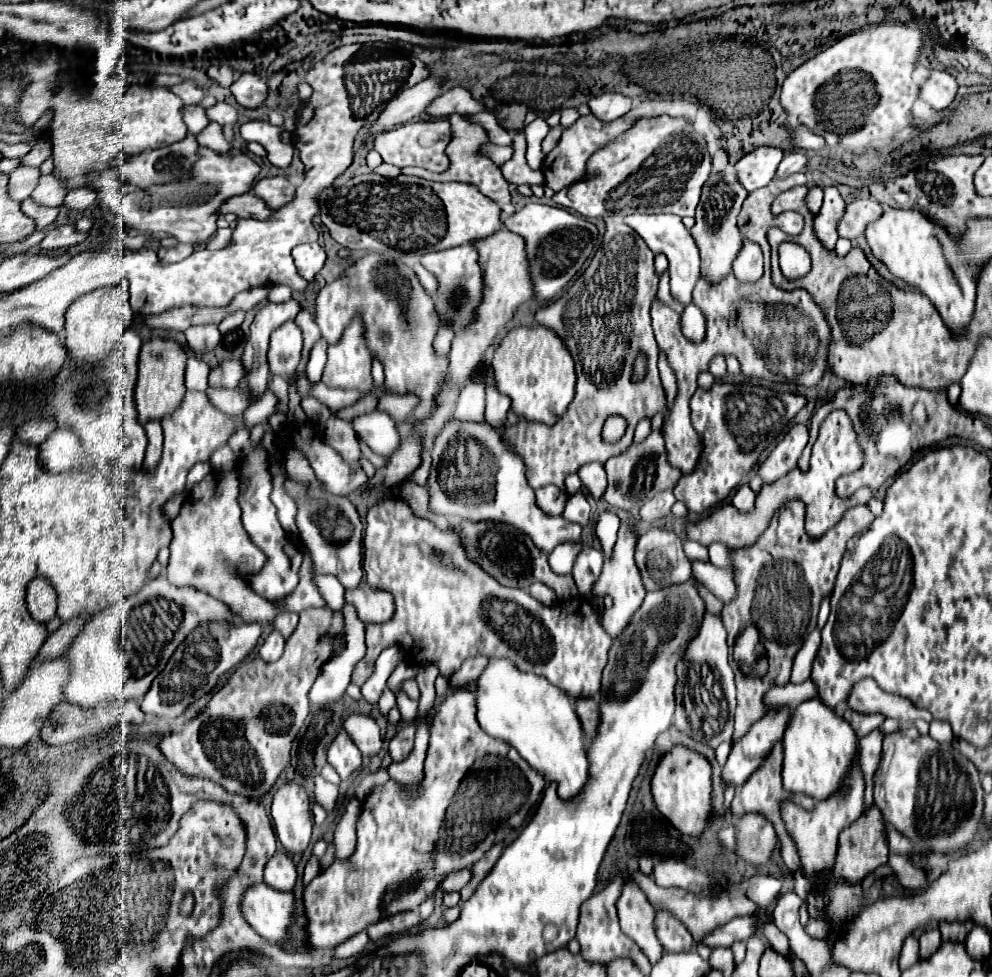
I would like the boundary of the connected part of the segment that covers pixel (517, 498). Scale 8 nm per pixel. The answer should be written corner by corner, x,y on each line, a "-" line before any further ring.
450,419
444,429
436,435
434,445
432,445
432,469
426,481
428,487
428,507
432,513
438,515
446,515
446,517
462,517
468,521
502,521
508,523
520,531
524,531
526,535
532,537
532,541
536,543
538,549
542,549
544,553
550,553
556,545
564,543
564,541
578,541
580,539
580,531
582,527
576,523
566,521
564,517
552,517
546,515
535,501
535,492
528,485
526,475
524,475
524,461
520,459
518,453
514,453
514,449
506,443
504,439
504,425
502,427
492,427
490,423
482,421
458,421
458,419

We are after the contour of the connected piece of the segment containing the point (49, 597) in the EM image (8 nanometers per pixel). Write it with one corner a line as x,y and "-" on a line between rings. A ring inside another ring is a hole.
36,577
28,585
28,611
38,623
48,623
56,615
56,591
46,577

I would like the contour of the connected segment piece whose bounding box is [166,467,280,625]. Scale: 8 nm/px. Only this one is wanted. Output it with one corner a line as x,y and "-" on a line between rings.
238,467
226,473
214,473
198,483
180,507
180,513
172,521
172,543
166,577
174,585
190,585
210,593
228,605
230,613
244,623
258,621
262,625
272,623
280,609
272,601
252,593
240,575
260,573
266,565
266,555
252,543
240,521
238,495

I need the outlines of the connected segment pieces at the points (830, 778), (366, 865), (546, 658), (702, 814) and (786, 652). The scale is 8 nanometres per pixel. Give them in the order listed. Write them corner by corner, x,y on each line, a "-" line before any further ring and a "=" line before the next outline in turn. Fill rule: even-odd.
822,699
802,701
790,715
788,727
782,739
784,767
782,783
790,793
804,793
814,799
824,799
838,789
840,779
848,771
858,751
858,737
844,717
838,717
=
458,689
446,695
446,699
436,707
436,715
432,717
432,729
430,729
430,745
428,745
428,753
426,753
426,761
424,761
424,781
422,787
418,791
410,791
400,783
388,781
382,787
374,787
370,791
370,795
366,797
364,805
362,805
362,813
360,819
356,823
356,835
358,835
358,843
354,853
348,859
336,859
324,873
316,875
310,885
304,889
304,913
308,919
306,925
306,947
308,951
322,951
322,949
330,949
334,951
340,943
344,943
346,939
358,935
360,931
364,931
368,925
378,923
380,919
394,915
394,913
404,913
404,911
414,911
418,909
428,897
434,895
434,891
440,887
442,879
450,873
450,871
458,871
465,868
471,868
474,861
481,858
481,848
476,851
467,853
464,857
444,857
442,853
438,853
434,857
434,843
440,837
440,831
444,827
444,813
450,805
450,797
454,795
458,783
462,781
462,777
468,773
470,765
484,755
508,755
510,745
490,737
488,733
484,733
474,717
476,707
474,707
474,693
467,689
-
410,879
416,879
418,885
416,889
402,893
400,901
392,901
386,909
388,911
380,911
380,901
384,897
384,893
388,891
388,887
398,887
=
390,499
390,501
382,501
378,505
374,505
368,515
366,515
366,531
364,531
364,571
366,571
366,581
370,585
380,585
384,589
388,589
390,593
394,593
394,599
396,599
396,613
392,617
392,621
386,621
386,623
380,623
380,625
374,625
374,623
366,623
366,657
356,665
354,673
352,673
352,683
356,683
358,687
368,679
368,675
374,671
374,661
376,657
390,645
400,645
402,651
408,655
406,659
416,659
416,655
424,653
424,661
432,661
438,665
440,673
444,673
446,677
450,677
452,673
456,673
462,665
464,659
468,657
476,657
476,655
484,655
484,657
490,657
490,655
496,655
496,657
508,657
510,661
514,661
514,665
518,669
524,669
528,673
540,673
542,677
546,677
552,685
560,687
562,691
566,691
570,697
592,697
600,691
600,677
602,677
602,669
606,665
606,659
608,659
608,649
612,645
612,637
606,633
606,629
600,625
598,621
598,611
594,609
594,605
586,599
570,599
566,603
556,603
556,605
542,605
538,603
536,599
532,599
528,595
526,589
512,589
512,587
504,587
500,585
496,579
492,579
488,573
484,573
474,561
468,561
468,557
464,557
464,549
458,541
458,535
454,533
446,533
446,531
440,531
434,523
426,521
426,519
418,519
412,515
412,511
406,507
404,501
400,499
=
674,745
670,751
666,751
660,757
650,785
652,785
652,797
656,803
656,809
666,817
666,821
672,827
676,827
680,833
700,835
700,831
708,823
710,791
712,791
710,763
706,761
706,757
684,745
-
704,785
706,785
706,791
702,791
=
799,499
788,501
778,510
760,535
760,539
752,547
734,549
734,573
738,585
736,601
724,605
722,621
728,631
728,647
734,645
734,639
742,629
754,625
760,631
760,641
766,649
768,671
762,677
744,675
740,665
734,669
736,691
738,691
738,707
736,707
736,725
734,725
734,743
738,737
750,731
750,727
768,715
772,709
764,705
764,695
776,685
784,687
790,679
790,665
796,649
800,649
800,641
816,629
818,607
822,597
830,595
834,589
834,581
838,575
840,559
846,553
848,539
856,533
864,531
874,515
864,507
852,507
844,513
842,521
832,527
824,537
813,540
804,531
805,504

